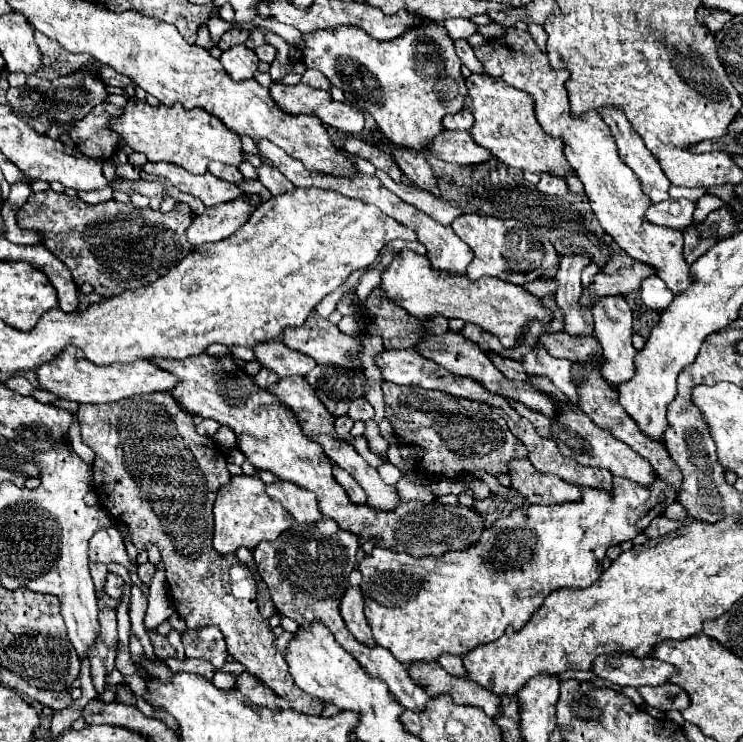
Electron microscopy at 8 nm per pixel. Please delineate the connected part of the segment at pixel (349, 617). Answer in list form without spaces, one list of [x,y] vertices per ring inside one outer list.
[[[349,587],[341,599],[341,617],[347,623],[347,629],[353,633],[353,637],[367,645],[375,647],[373,633],[369,633],[369,625],[365,625],[365,613],[363,613],[363,595],[359,587]]]

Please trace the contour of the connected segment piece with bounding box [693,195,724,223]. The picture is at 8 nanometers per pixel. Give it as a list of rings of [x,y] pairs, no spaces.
[[[704,195],[696,204],[696,209],[693,213],[693,222],[700,223],[704,221],[707,215],[714,210],[719,209],[724,202],[717,196]]]

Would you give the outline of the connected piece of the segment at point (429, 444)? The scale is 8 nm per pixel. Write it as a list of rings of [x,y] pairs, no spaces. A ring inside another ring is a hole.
[[[383,381],[383,397],[385,397],[385,419],[391,423],[393,433],[409,447],[421,447],[423,457],[421,463],[437,463],[439,469],[449,469],[449,479],[463,477],[473,471],[483,471],[493,477],[505,473],[507,465],[513,459],[525,459],[527,449],[513,437],[513,433],[507,427],[507,421],[499,417],[491,405],[481,401],[467,401],[461,397],[453,397],[441,391],[427,391],[419,387],[403,387],[403,385],[389,385],[389,381]]]

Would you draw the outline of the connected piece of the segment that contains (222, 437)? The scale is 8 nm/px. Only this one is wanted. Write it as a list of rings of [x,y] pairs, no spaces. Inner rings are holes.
[[[221,427],[221,429],[215,433],[215,441],[217,441],[225,451],[229,451],[229,449],[233,449],[233,447],[237,445],[237,437],[235,437],[235,433],[233,433],[229,427]]]

